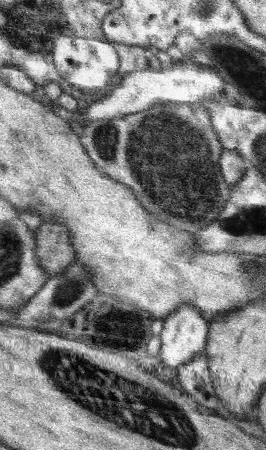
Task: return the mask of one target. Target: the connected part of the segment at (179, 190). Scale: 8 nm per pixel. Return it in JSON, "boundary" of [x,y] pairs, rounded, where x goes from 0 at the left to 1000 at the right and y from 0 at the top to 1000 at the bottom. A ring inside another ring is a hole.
{"boundary":[[[590,229],[447,262],[335,269],[297,282],[293,300],[350,364],[425,400],[477,409],[508,427],[523,453],[538,453],[538,462],[553,462],[568,480],[620,498],[741,520],[823,480],[865,438],[868,413],[846,404],[827,380],[827,347],[842,331],[797,282],[786,251],[752,229]]]}

